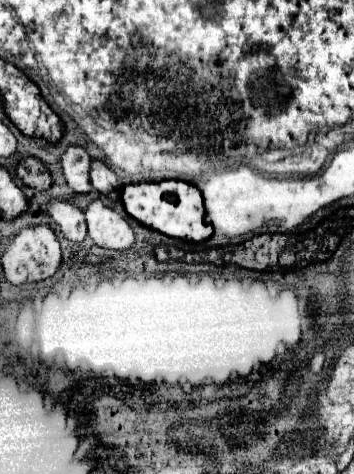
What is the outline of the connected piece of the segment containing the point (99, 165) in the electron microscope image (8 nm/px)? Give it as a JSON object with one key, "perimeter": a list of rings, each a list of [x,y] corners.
{"perimeter":[[[98,160],[92,162],[90,180],[92,180],[94,190],[98,190],[100,194],[106,194],[108,198],[118,198],[122,192],[122,184],[118,176],[104,162],[98,162]]]}

